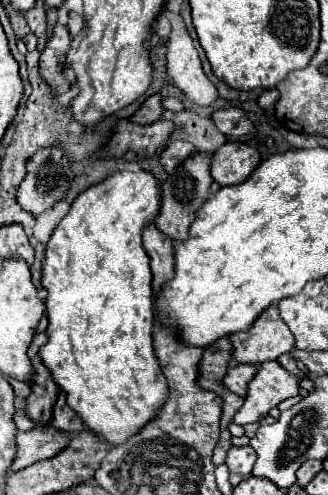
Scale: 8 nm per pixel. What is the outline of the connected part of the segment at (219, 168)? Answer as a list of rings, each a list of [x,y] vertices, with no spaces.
[[[226,142],[212,154],[210,172],[220,186],[242,184],[260,164],[256,148],[244,142]]]

